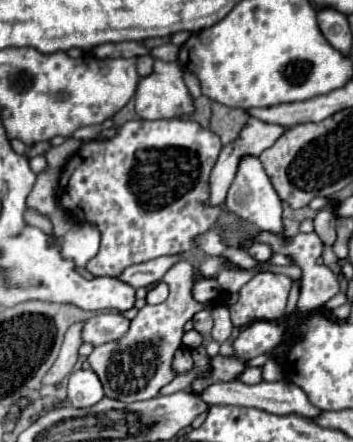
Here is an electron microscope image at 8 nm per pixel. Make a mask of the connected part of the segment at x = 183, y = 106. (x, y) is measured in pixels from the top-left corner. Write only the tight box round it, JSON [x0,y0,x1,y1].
[135,59,193,119]

